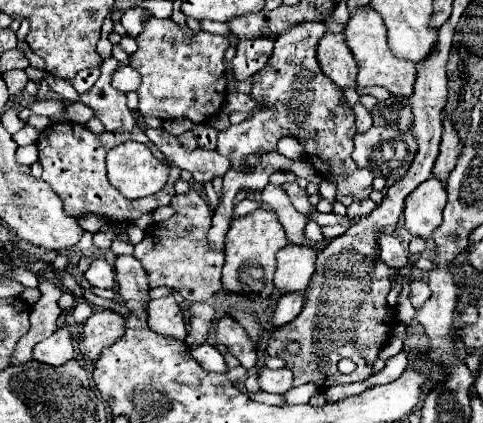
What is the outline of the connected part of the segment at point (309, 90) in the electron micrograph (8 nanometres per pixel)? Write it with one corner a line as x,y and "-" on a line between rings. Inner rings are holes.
319,20
301,22
287,28
277,38
267,66
253,76
251,90
253,98
271,106
253,112
245,122
219,132
217,150
227,156
231,164
237,164
241,156
257,152
257,148
277,148
277,140
281,136
293,136
303,144
307,160
315,166
315,170
337,186
337,202
351,206
357,200
369,198
373,192
373,174
353,164
351,152
355,136
355,114
347,104
341,104
341,88
337,88
317,64
317,40
325,30
325,24

